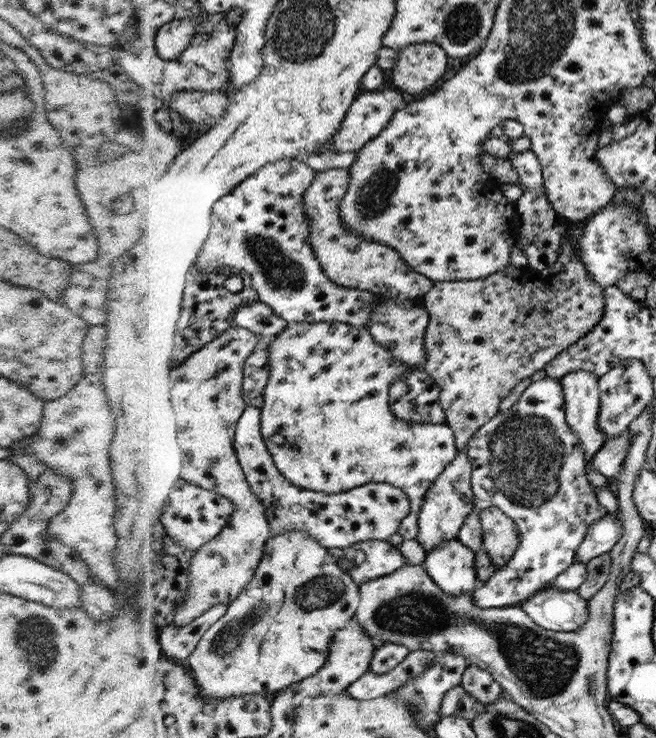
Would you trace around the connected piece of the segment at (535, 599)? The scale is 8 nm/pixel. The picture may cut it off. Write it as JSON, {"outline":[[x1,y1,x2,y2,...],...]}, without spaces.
{"outline":[[544,588,518,606,531,616,537,625,554,632,572,632,587,622,590,601,577,591]]}

